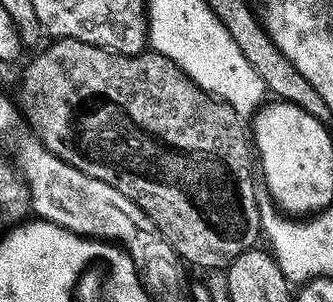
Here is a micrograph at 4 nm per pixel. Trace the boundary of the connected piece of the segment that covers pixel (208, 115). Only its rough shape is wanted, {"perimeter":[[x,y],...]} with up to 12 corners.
{"perimeter":[[52,39],[17,103],[180,261],[261,240],[244,121],[160,52]]}

